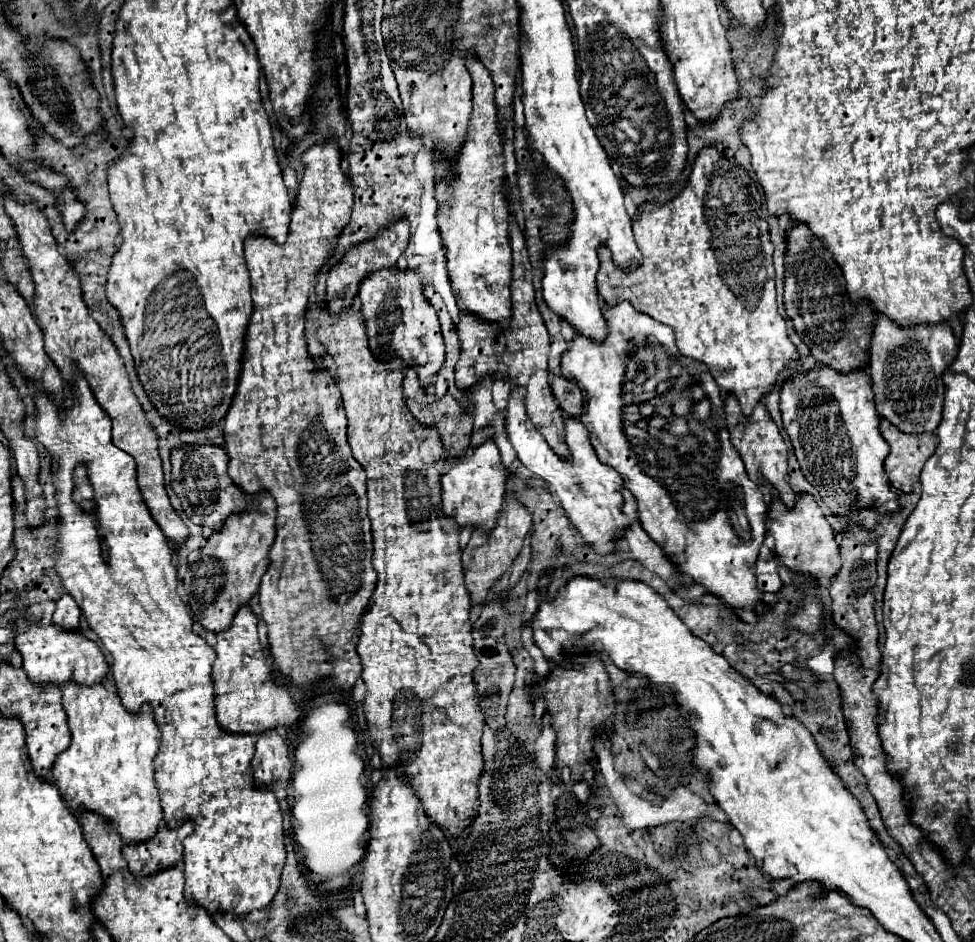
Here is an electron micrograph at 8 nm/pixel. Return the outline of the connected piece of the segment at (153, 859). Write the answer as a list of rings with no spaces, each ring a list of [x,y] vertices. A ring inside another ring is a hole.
[[[191,821],[175,829],[159,829],[157,835],[139,845],[123,847],[123,857],[129,863],[133,875],[147,877],[159,873],[161,869],[175,867],[183,859],[183,839],[193,833],[195,825]]]

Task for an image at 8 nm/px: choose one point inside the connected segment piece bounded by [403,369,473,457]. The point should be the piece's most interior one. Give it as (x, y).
(455, 428)

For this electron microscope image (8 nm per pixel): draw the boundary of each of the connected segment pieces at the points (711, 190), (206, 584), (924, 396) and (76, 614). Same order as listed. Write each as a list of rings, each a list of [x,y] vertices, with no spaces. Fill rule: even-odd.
[[[705,147],[695,165],[693,165],[693,171],[691,171],[691,179],[687,183],[687,187],[679,193],[679,197],[667,201],[665,205],[653,205],[653,203],[647,203],[641,207],[641,213],[639,217],[633,221],[633,231],[635,231],[635,241],[639,245],[639,251],[643,253],[643,265],[639,265],[635,271],[631,273],[625,273],[621,271],[619,267],[615,267],[615,263],[611,261],[611,253],[607,247],[599,249],[599,259],[601,259],[601,267],[599,267],[599,273],[597,273],[597,289],[599,289],[599,295],[603,299],[605,305],[613,307],[621,301],[629,301],[639,313],[645,313],[653,319],[657,319],[659,323],[665,323],[669,325],[673,331],[675,331],[675,343],[677,343],[677,349],[683,357],[691,357],[695,361],[701,361],[709,367],[709,373],[713,375],[713,379],[717,381],[717,385],[721,387],[723,393],[727,395],[735,395],[739,405],[741,405],[741,413],[745,417],[751,417],[755,405],[767,395],[771,393],[771,389],[777,385],[777,377],[779,373],[789,365],[789,361],[797,361],[799,359],[799,353],[797,353],[797,347],[791,343],[791,339],[787,337],[787,325],[785,325],[785,319],[779,315],[777,311],[777,301],[775,301],[775,269],[773,269],[773,261],[771,261],[771,255],[773,255],[773,245],[769,241],[769,225],[767,221],[763,219],[763,203],[761,203],[761,195],[755,187],[755,183],[751,181],[749,173],[745,169],[741,169],[737,163],[731,163],[723,151],[719,151],[717,147]]]
[[[261,493],[259,501],[253,501],[257,505],[251,505],[249,511],[243,513],[235,513],[231,515],[221,531],[215,531],[207,545],[201,549],[201,557],[199,561],[195,561],[189,571],[183,577],[183,597],[185,603],[189,605],[193,619],[197,623],[201,623],[207,631],[213,633],[221,633],[225,629],[229,629],[229,623],[233,621],[237,609],[241,605],[247,605],[251,601],[251,597],[257,593],[261,577],[265,573],[265,569],[269,567],[269,549],[275,541],[275,501],[269,493]]]
[[[885,315],[877,317],[869,349],[877,413],[903,433],[933,433],[943,413],[943,373],[957,357],[957,343],[949,325],[899,327]]]
[[[63,595],[63,597],[57,601],[55,613],[53,613],[53,623],[55,623],[57,627],[77,631],[77,629],[79,629],[79,617],[81,617],[79,605],[73,601],[71,595]]]

